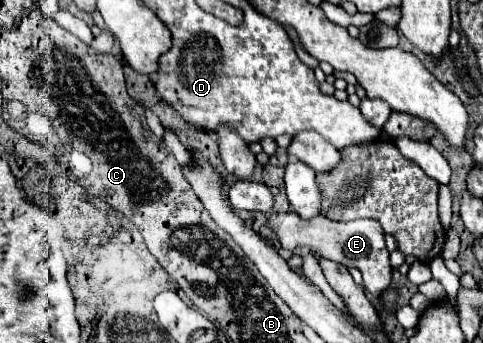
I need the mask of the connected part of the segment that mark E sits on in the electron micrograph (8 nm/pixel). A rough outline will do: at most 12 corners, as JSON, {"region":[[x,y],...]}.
{"region":[[268,215],[282,249],[360,269],[370,299],[390,285],[384,233],[372,219]]}

